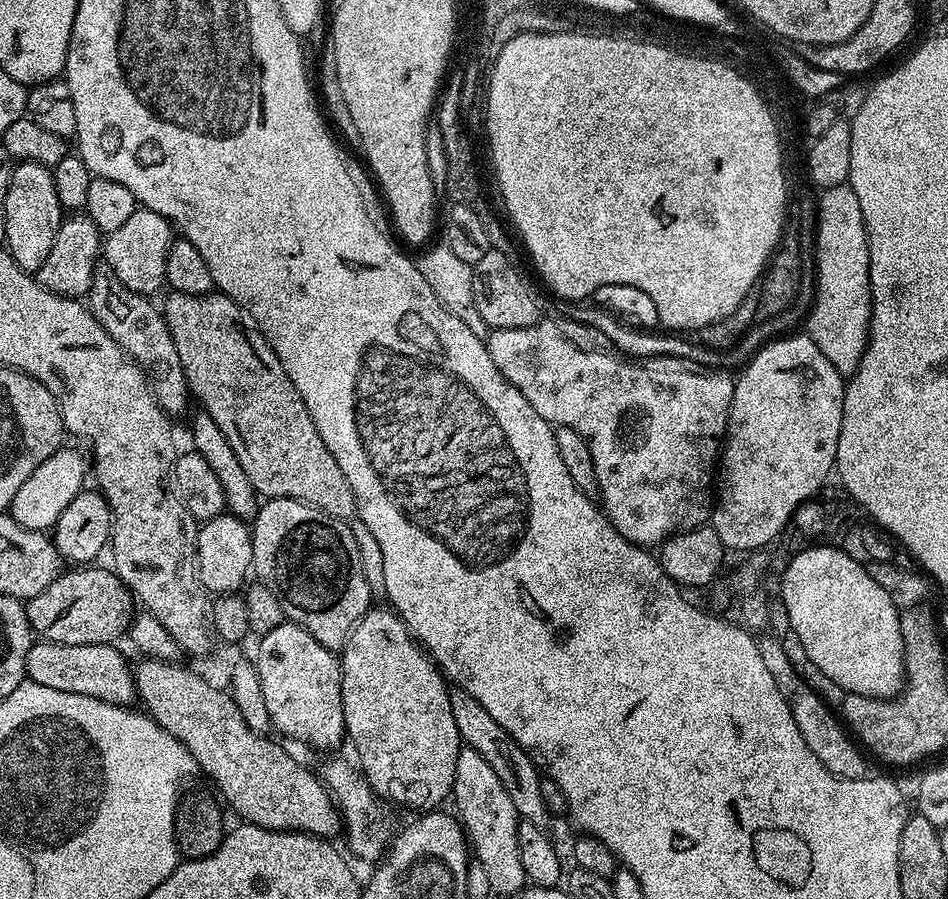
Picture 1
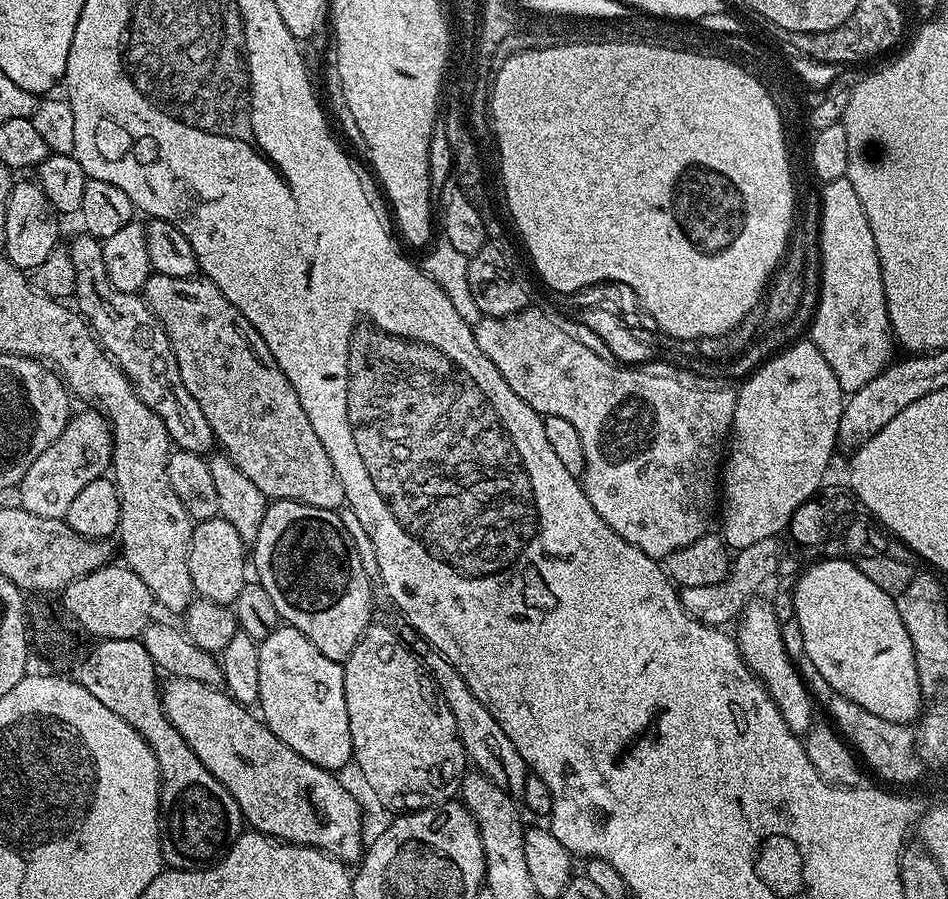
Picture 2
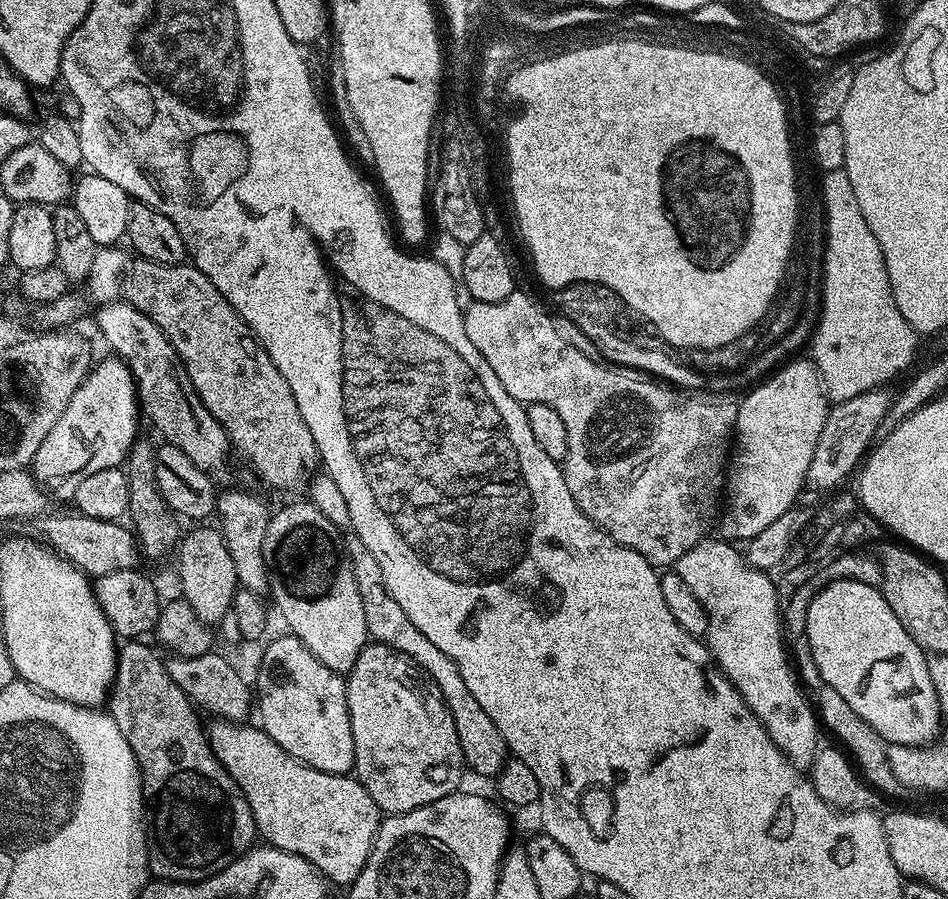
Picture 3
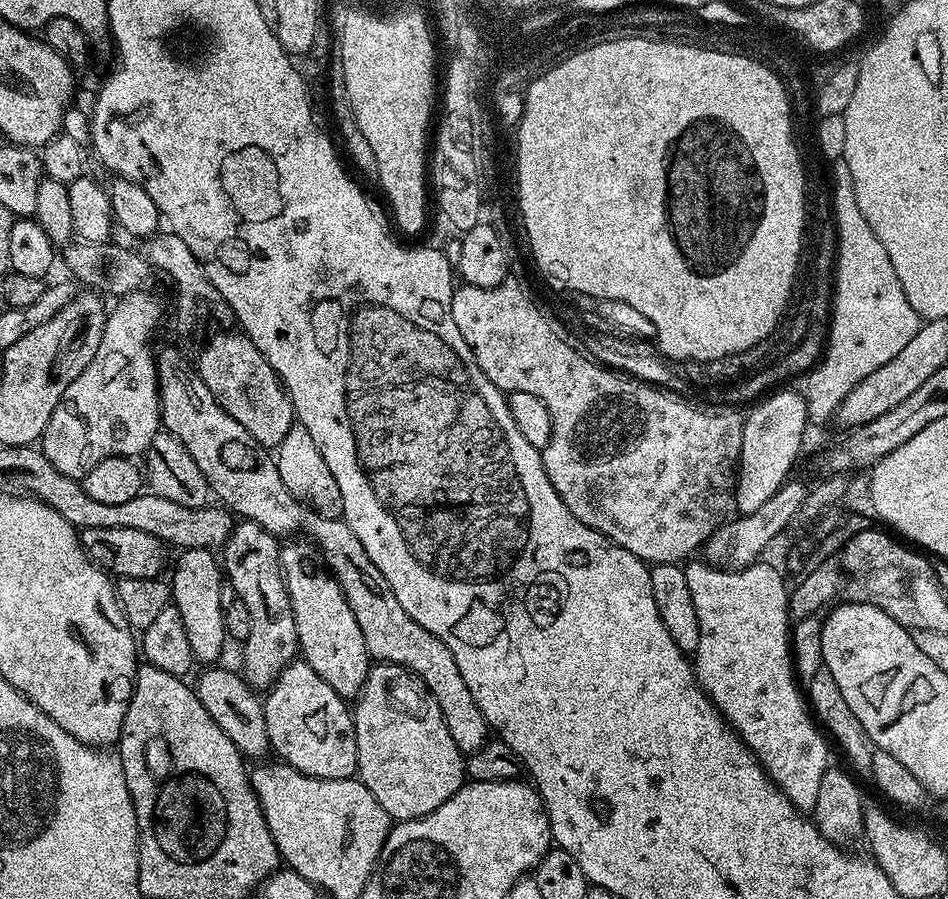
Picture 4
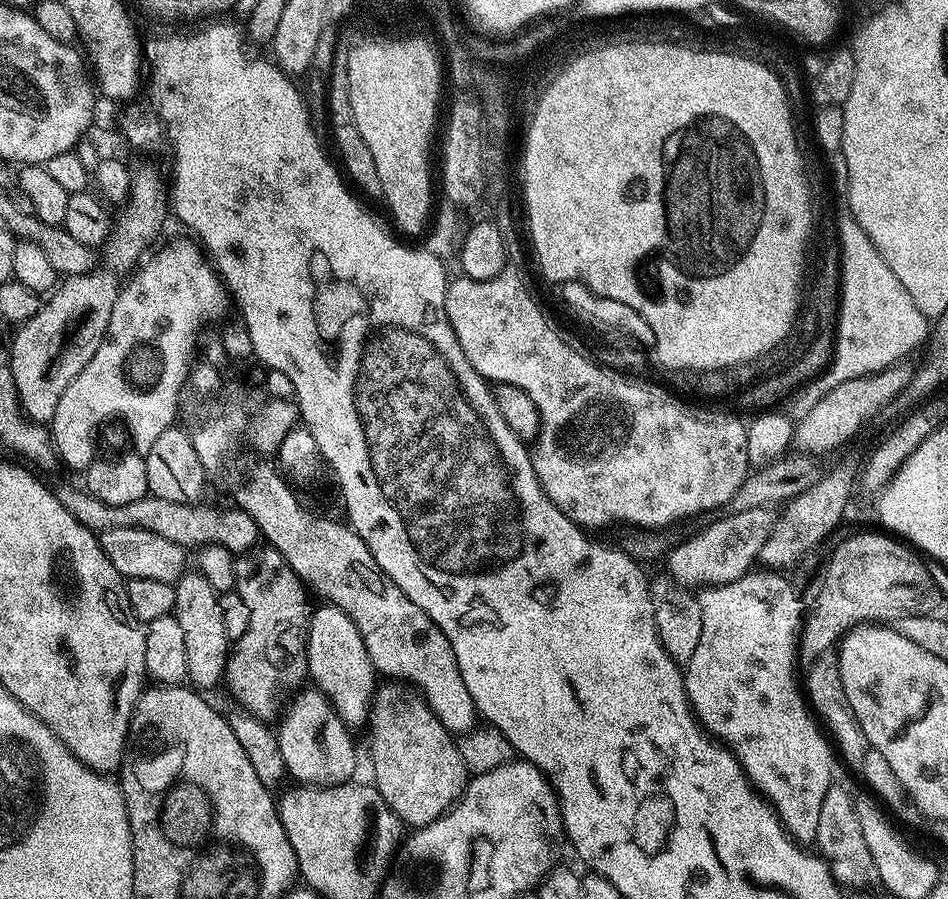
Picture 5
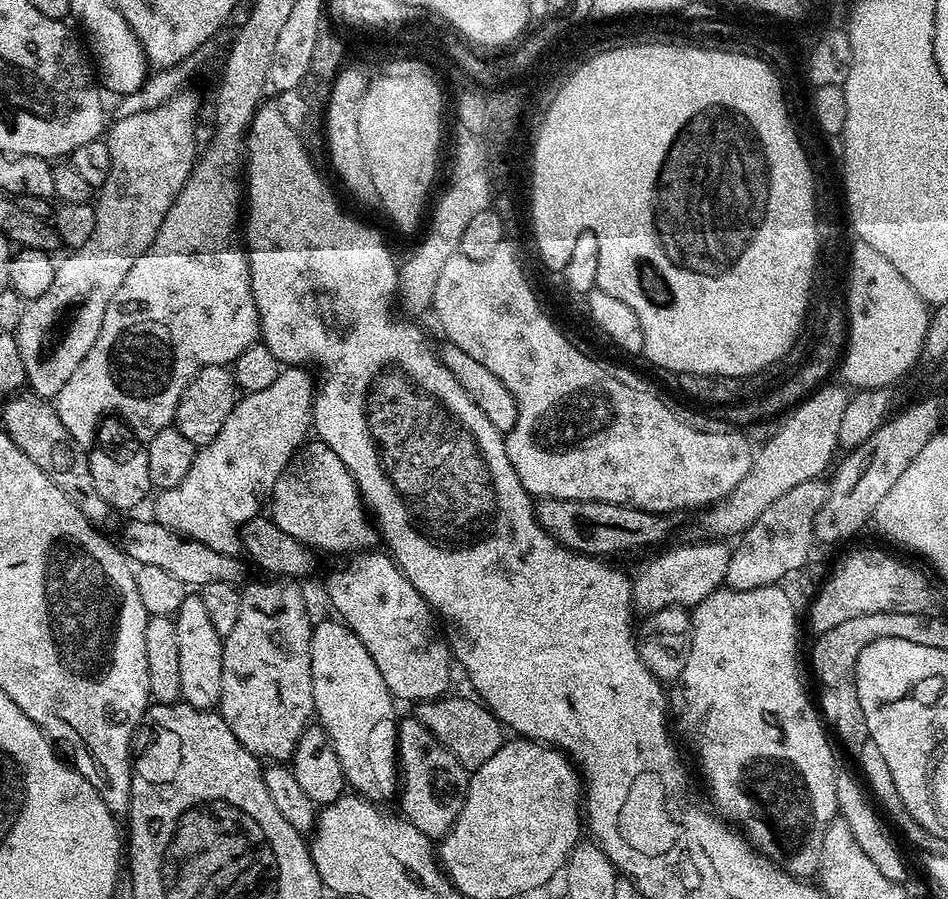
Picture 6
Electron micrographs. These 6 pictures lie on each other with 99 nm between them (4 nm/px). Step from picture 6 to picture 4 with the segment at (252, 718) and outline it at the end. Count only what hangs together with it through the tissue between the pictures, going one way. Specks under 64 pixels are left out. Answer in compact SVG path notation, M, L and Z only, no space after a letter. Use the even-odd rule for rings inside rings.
M241 519L233 527L230 538L222 549L223 575L235 590L236 599L246 602L250 610L250 634L242 641L242 675L256 690L271 688L284 667L297 659L300 646L294 610L290 606L290 594L280 570L281 547L281 541L262 526L258 526L258 522Z

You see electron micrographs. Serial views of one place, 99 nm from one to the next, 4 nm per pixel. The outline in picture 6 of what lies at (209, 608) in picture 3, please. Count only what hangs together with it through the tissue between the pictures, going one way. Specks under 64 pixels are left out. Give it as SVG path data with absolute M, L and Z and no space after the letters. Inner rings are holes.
M189 594L174 617L178 630L178 663L182 665L180 700L192 708L212 710L222 694L222 650L224 641L214 630L199 594Z

